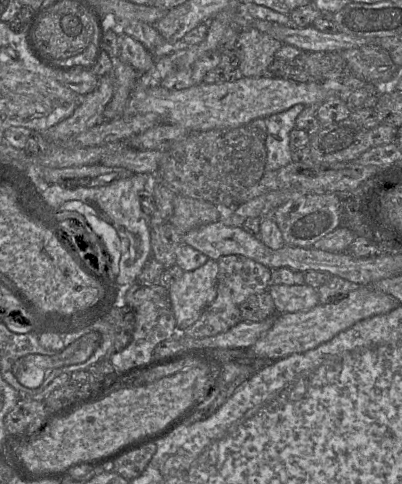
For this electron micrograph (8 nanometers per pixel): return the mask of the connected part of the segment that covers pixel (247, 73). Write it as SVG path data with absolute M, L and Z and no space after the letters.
M255 27L240 30L235 52L243 77L263 77L283 44Z

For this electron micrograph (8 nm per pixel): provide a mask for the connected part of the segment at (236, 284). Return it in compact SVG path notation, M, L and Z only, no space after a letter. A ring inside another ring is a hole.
M227 255L218 259L217 294L199 319L180 332L192 338L205 338L223 333L242 321L240 305L250 296L267 291L272 270L242 255Z

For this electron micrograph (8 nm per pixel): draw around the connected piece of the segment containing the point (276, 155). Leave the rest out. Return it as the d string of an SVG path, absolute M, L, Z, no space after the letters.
M297 104L286 111L265 118L267 127L265 171L275 171L292 162L290 133L296 127L296 119L305 107L303 104Z

